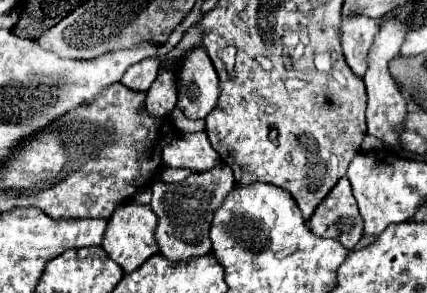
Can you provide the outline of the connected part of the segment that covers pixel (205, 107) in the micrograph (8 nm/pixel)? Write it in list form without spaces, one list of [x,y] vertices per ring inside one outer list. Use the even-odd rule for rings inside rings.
[[[202,46],[192,48],[186,56],[178,60],[176,68],[178,102],[176,108],[184,112],[186,118],[206,118],[206,114],[216,106],[218,100],[218,74]]]

